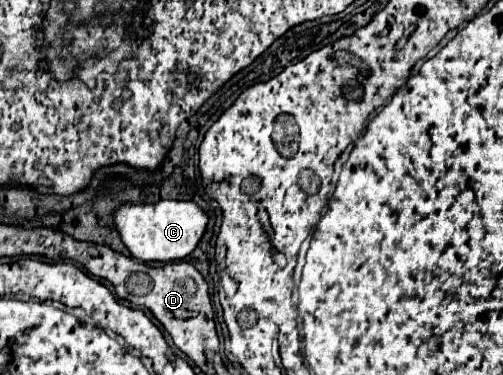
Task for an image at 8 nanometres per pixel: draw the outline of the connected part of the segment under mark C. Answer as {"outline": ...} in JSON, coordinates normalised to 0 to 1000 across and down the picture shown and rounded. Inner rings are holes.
{"outline":[[[320,533],[304,549],[241,549],[229,560],[229,597],[245,651],[280,699],[348,699],[376,683],[400,645],[416,576],[388,539]]]}

